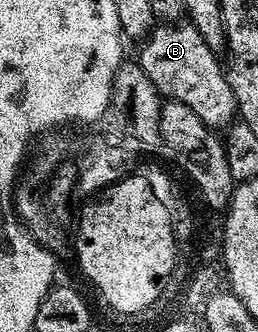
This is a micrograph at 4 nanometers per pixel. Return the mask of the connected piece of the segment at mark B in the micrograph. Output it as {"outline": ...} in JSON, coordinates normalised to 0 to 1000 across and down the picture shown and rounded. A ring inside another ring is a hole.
{"outline":[[[609,72],[539,148],[535,181],[550,214],[581,226],[597,262],[647,301],[736,322],[736,334],[826,395],[864,392],[903,373],[922,331],[872,199],[837,175],[849,172],[841,151],[806,139],[798,117],[783,117],[744,72]]]}

